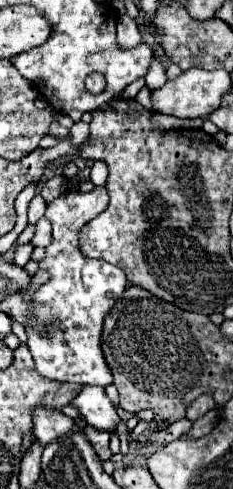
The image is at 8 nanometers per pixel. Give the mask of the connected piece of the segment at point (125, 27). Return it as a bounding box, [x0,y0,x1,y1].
[118,16,142,48]

